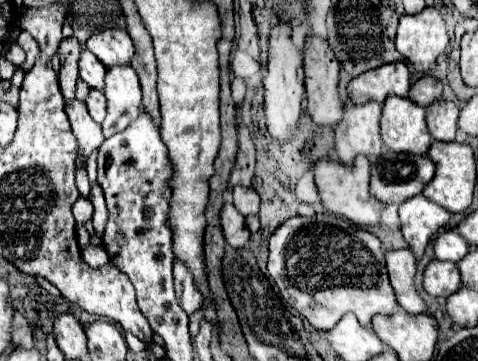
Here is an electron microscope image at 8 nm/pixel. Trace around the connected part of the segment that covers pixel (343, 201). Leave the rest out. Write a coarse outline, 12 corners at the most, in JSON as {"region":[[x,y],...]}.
{"region":[[330,158],[314,164],[328,212],[376,226],[384,202],[370,196],[370,162],[352,168]]}

